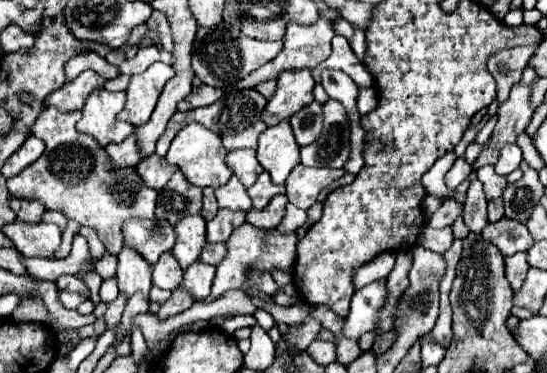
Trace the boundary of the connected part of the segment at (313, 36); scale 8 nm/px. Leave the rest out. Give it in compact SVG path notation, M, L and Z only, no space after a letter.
M319 19L315 25L299 25L295 21L291 21L287 25L287 33L283 37L283 51L269 63L265 63L263 67L255 69L253 73L249 73L245 79L239 81L239 89L247 89L247 87L255 87L257 83L263 83L263 81L269 81L269 79L277 79L281 71L287 71L287 69L303 69L303 67L309 67L313 69L315 65L323 63L329 55L331 55L331 39L333 39L335 31L333 31L333 23L327 21L327 19Z

